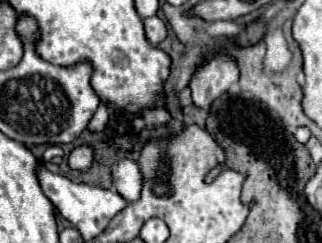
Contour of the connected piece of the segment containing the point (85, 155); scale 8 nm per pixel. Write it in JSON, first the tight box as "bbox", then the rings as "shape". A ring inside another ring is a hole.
{"bbox":[69,145,93,171],"shape":[[[89,145],[73,149],[73,153],[69,155],[69,167],[71,169],[85,171],[85,169],[91,167],[91,163],[93,163],[93,149]]]}

